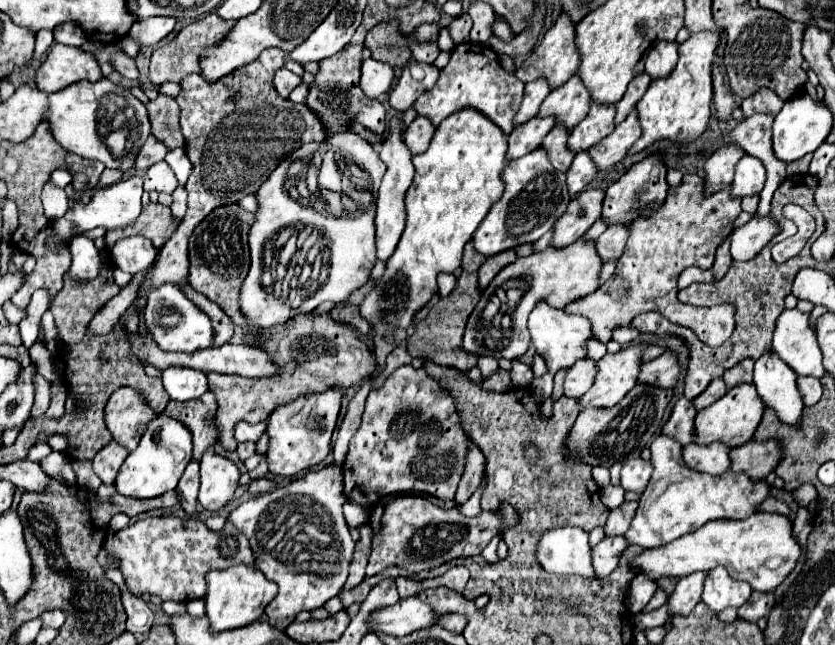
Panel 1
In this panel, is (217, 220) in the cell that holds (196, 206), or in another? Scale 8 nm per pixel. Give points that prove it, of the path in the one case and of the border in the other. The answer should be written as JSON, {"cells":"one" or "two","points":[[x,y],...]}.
{"cells":"two","points":[[187,284],[190,270],[188,241],[194,227],[201,220],[204,220],[216,207],[239,203]]}

